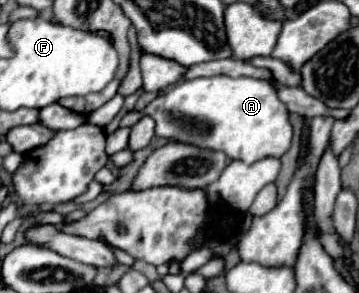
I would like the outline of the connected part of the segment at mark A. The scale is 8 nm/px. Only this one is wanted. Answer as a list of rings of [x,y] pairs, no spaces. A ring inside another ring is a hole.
[[[246,76],[180,80],[168,90],[160,92],[144,110],[128,112],[122,118],[120,127],[134,126],[144,114],[154,118],[156,136],[172,138],[200,148],[222,150],[230,160],[244,160],[248,164],[266,156],[280,158],[290,148],[292,140],[288,110],[280,102],[274,86],[266,80]]]

